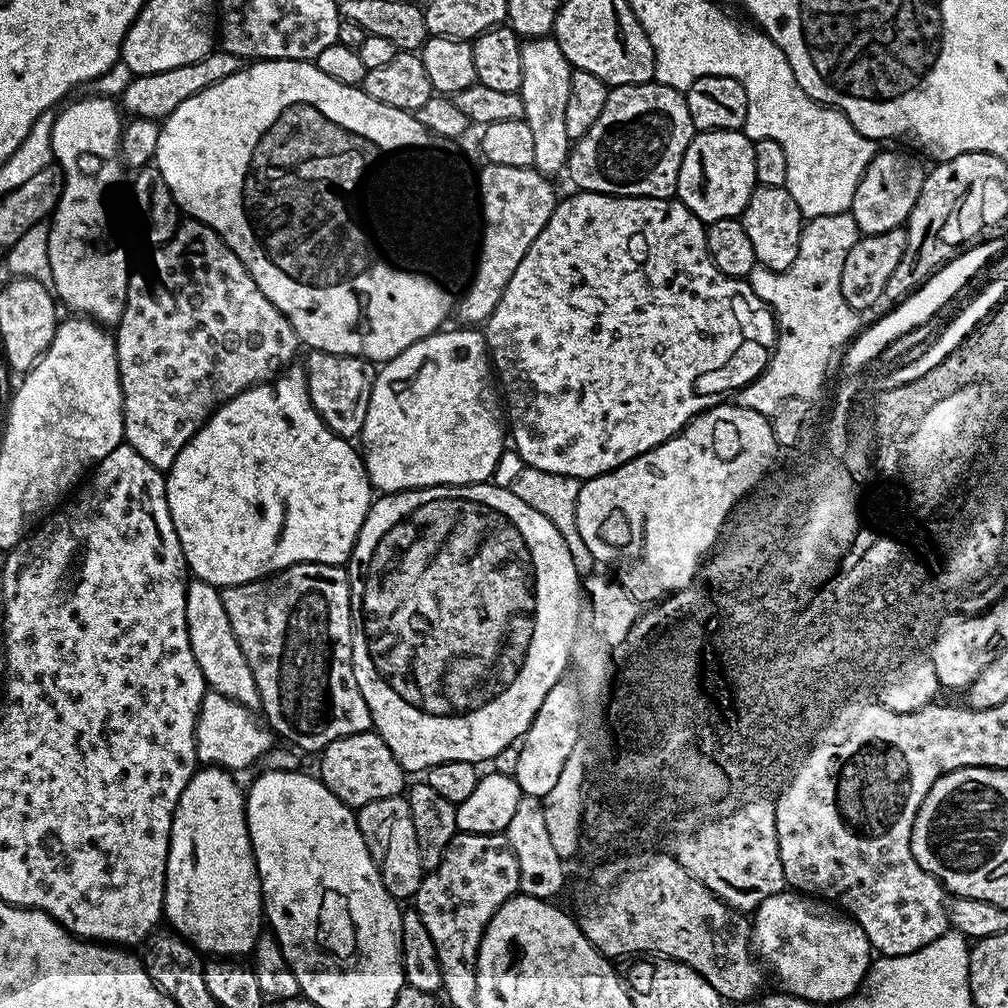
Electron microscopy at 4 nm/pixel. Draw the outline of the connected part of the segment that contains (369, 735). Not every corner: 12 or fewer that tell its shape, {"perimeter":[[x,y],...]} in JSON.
{"perimeter":[[375,731],[330,742],[319,779],[358,810],[399,796],[406,773]]}

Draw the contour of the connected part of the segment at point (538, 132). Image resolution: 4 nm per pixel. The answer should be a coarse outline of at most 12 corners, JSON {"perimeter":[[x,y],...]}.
{"perimeter":[[554,38],[520,45],[534,167],[568,162],[572,73]]}

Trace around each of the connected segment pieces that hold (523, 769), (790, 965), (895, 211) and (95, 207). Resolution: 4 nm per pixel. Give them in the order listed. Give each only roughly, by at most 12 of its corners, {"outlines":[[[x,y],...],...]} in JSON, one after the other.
{"outlines":[[[560,680],[518,744],[523,795],[554,790],[579,745],[579,687]],[[795,890],[750,920],[783,991],[828,1006],[874,959],[857,920]],[[877,151],[850,211],[873,236],[907,225],[926,168]],[[92,94],[52,122],[64,189],[51,287],[120,323],[128,244],[116,221],[121,109]]]}

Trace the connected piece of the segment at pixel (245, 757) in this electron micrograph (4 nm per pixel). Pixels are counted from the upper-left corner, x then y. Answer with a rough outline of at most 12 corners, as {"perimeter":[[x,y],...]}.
{"perimeter":[[205,695],[196,722],[201,765],[237,770],[274,736],[237,700]]}

